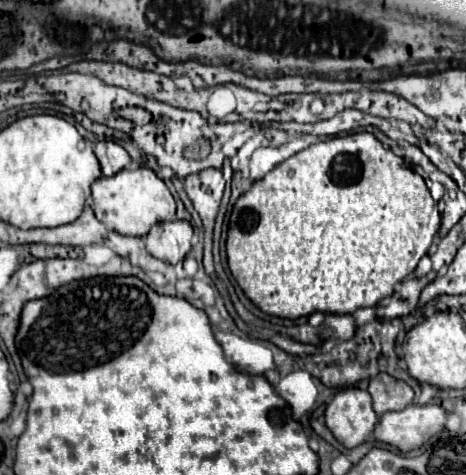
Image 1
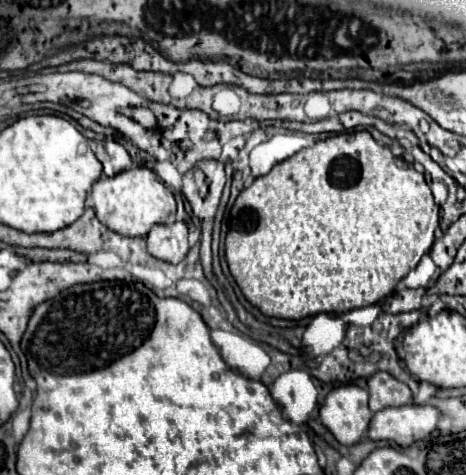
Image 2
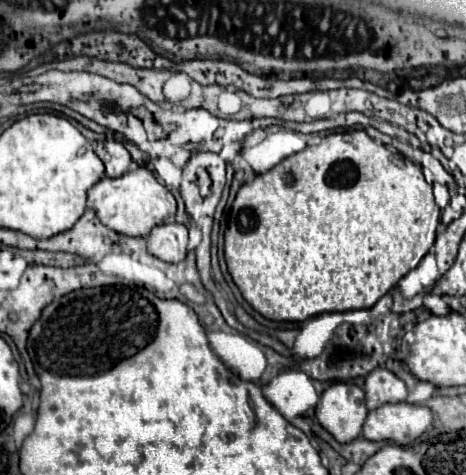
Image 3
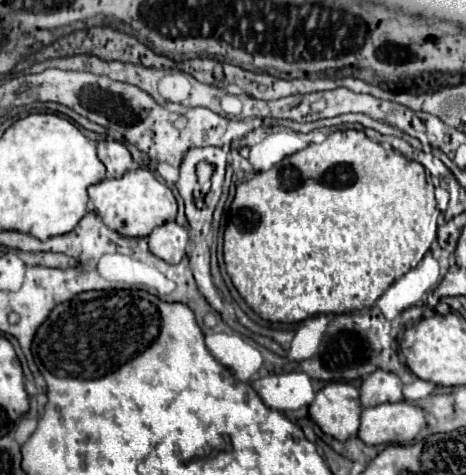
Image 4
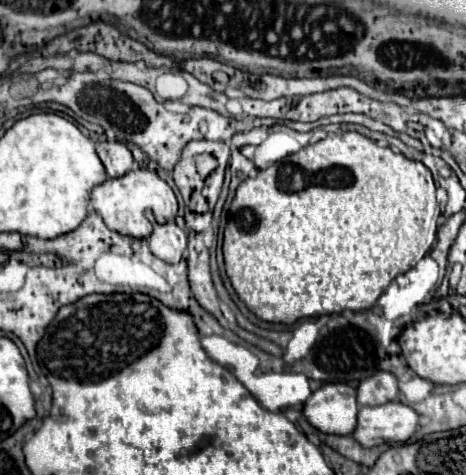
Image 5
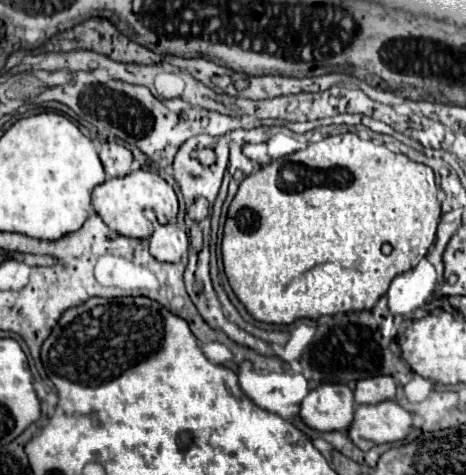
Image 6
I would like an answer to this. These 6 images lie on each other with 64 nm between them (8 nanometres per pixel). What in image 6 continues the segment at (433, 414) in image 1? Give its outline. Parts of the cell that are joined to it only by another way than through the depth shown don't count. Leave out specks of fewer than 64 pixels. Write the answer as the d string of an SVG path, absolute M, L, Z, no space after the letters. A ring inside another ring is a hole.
M392 400L380 404L362 404L354 412L348 438L360 448L370 450L376 444L396 442L412 430L412 414Z

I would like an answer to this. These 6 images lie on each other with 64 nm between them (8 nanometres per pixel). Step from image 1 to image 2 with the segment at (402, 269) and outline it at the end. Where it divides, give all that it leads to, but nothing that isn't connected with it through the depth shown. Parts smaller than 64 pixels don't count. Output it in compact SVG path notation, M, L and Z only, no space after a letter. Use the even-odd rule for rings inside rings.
M366 130L360 132L344 132L336 136L328 136L324 140L318 140L314 146L300 150L298 154L286 158L284 162L276 164L268 174L256 178L252 186L244 188L240 196L236 198L232 210L230 210L230 228L226 234L226 262L230 268L230 274L234 276L236 284L240 286L246 300L258 308L264 316L270 318L284 318L284 320L302 320L308 316L316 316L322 312L334 312L342 314L354 308L364 308L380 302L382 298L390 296L396 288L396 284L420 262L424 254L430 252L434 242L434 232L440 222L440 208L434 204L430 186L424 180L424 174L420 174L412 164L406 164L402 158L394 156L388 146L378 144Z

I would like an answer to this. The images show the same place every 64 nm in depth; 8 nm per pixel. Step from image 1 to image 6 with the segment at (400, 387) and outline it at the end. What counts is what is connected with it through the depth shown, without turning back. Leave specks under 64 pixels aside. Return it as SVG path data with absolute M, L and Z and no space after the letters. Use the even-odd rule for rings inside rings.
M372 376L358 380L354 390L356 404L378 404L382 400L394 400L396 382L392 376Z

